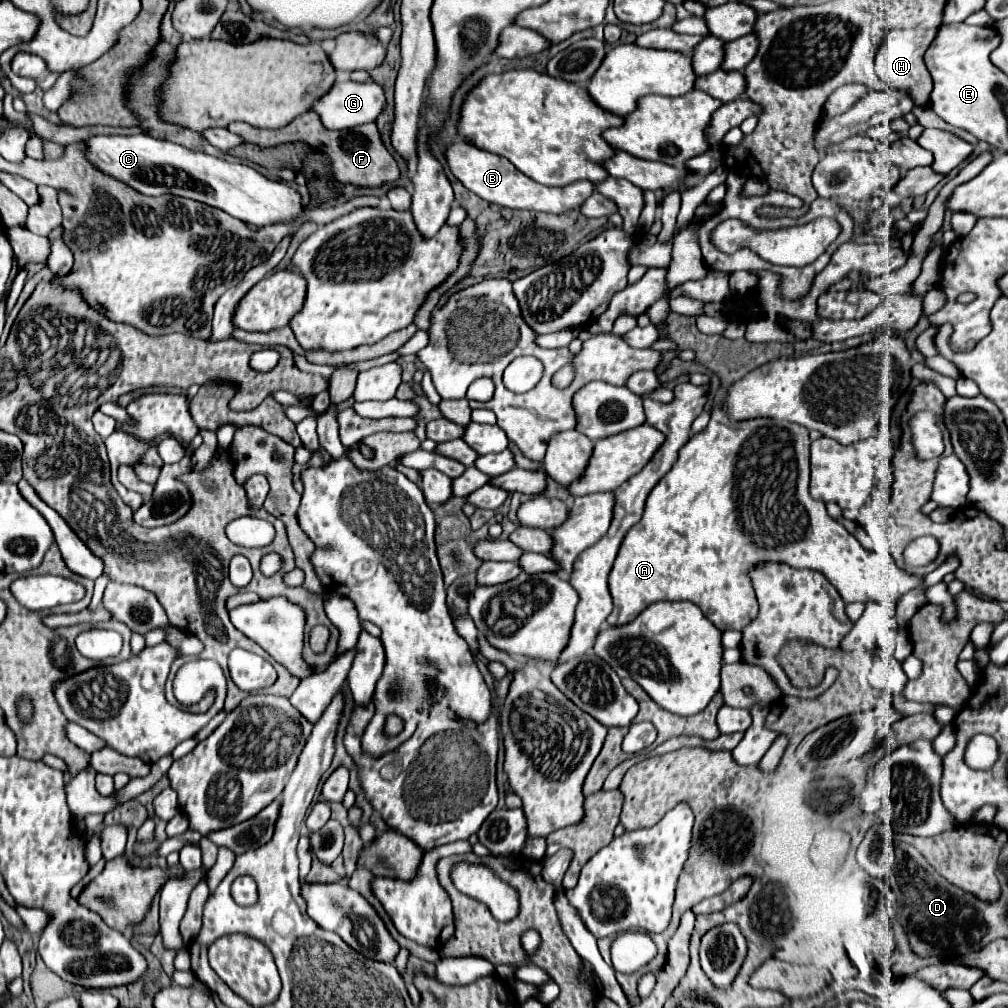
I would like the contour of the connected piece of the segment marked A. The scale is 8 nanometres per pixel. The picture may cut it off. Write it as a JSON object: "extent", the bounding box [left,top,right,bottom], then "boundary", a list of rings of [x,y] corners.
{"extent":[608,402,922,630],"boundary":[[[718,402],[714,406],[714,410],[710,412],[710,422],[708,426],[700,432],[700,434],[694,434],[680,450],[678,450],[678,460],[674,462],[674,466],[664,474],[664,478],[652,488],[648,500],[646,500],[646,508],[644,508],[644,514],[642,514],[642,520],[638,524],[632,526],[632,530],[628,530],[628,534],[624,536],[622,540],[622,546],[618,550],[618,556],[616,556],[616,562],[614,562],[614,568],[610,572],[610,580],[608,580],[608,586],[610,586],[610,594],[614,598],[614,610],[612,614],[608,616],[608,624],[624,624],[624,622],[630,622],[630,618],[634,618],[636,614],[640,614],[640,610],[644,610],[648,604],[652,602],[658,602],[658,600],[670,600],[670,602],[682,602],[682,600],[690,600],[694,602],[702,612],[704,616],[718,628],[718,630],[740,630],[744,624],[752,622],[752,618],[756,616],[756,598],[754,598],[754,590],[748,582],[748,568],[754,564],[754,562],[784,562],[788,566],[794,566],[794,568],[812,568],[812,570],[818,570],[822,572],[830,582],[832,586],[840,592],[842,600],[848,604],[848,602],[868,602],[868,600],[876,600],[876,602],[892,602],[896,604],[898,598],[916,588],[922,578],[916,578],[916,576],[910,576],[906,574],[904,570],[896,568],[890,552],[888,554],[874,554],[874,552],[866,552],[860,542],[846,532],[846,528],[838,522],[834,522],[828,512],[826,512],[826,506],[824,502],[816,502],[810,492],[808,492],[808,480],[810,480],[810,466],[808,466],[808,446],[810,446],[810,438],[808,438],[808,428],[800,426],[800,424],[790,424],[790,422],[776,422],[772,418],[752,418],[752,420],[742,420],[742,422],[736,422],[728,416],[726,408],[722,406],[722,402]]]}

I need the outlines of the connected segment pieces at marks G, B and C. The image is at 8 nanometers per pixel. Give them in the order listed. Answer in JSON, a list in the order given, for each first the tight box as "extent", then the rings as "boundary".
[{"extent":[312,80,386,130],"boundary":[[[346,80],[346,82],[334,82],[332,88],[312,104],[312,112],[318,114],[320,122],[328,130],[348,130],[348,128],[354,128],[354,126],[360,126],[360,124],[366,124],[366,122],[374,122],[376,116],[382,112],[384,100],[386,100],[384,98],[384,90],[378,84],[374,84],[374,82],[352,82],[352,80]]]},{"extent":[444,142,592,214],"boundary":[[[456,142],[450,144],[444,150],[446,164],[450,172],[462,182],[462,186],[476,196],[480,196],[486,202],[512,208],[512,210],[532,210],[532,212],[550,212],[550,214],[562,214],[572,208],[578,208],[590,194],[592,194],[592,182],[578,180],[574,184],[566,184],[562,188],[548,188],[532,182],[528,176],[520,174],[506,158],[500,158],[496,154],[488,154],[482,150],[476,150],[476,146],[468,142]]]},{"extent":[84,134,304,226],"boundary":[[[134,134],[134,136],[92,136],[84,144],[86,144],[84,156],[96,170],[128,184],[130,188],[134,188],[136,192],[140,192],[144,196],[172,194],[172,196],[192,198],[196,202],[204,202],[208,206],[220,208],[220,210],[228,212],[230,216],[234,216],[242,222],[256,224],[256,226],[270,226],[270,224],[286,222],[304,210],[304,206],[300,204],[298,192],[294,188],[288,188],[284,182],[268,180],[250,166],[226,162],[222,158],[214,158],[214,156],[208,156],[208,154],[202,154],[196,150],[188,150],[188,148],[172,144],[168,140],[156,140],[148,134]]]}]

